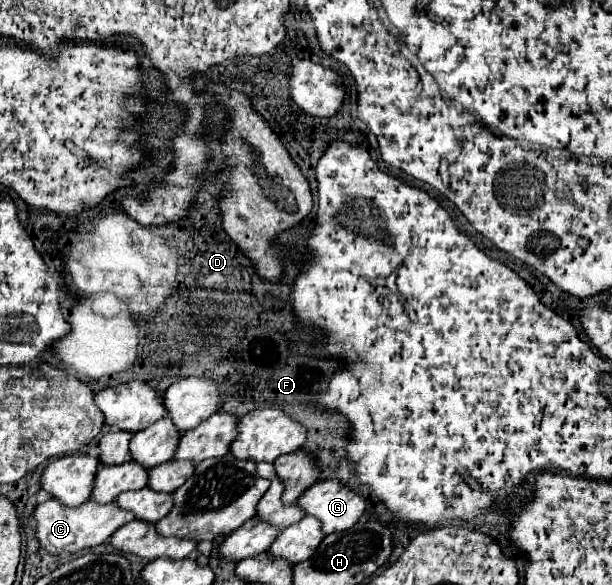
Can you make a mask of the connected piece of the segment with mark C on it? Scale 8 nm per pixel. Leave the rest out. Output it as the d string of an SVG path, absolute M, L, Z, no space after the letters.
M48 500L48 502L42 502L36 506L34 510L34 520L36 520L36 540L40 542L40 546L54 554L54 556L66 556L66 554L76 554L84 548L90 548L90 546L98 546L102 542L106 542L120 526L124 526L126 522L132 522L134 520L134 514L118 508L114 502L112 504L96 504L92 500L76 506L76 508L70 508L70 506L64 506L60 504L58 500Z

